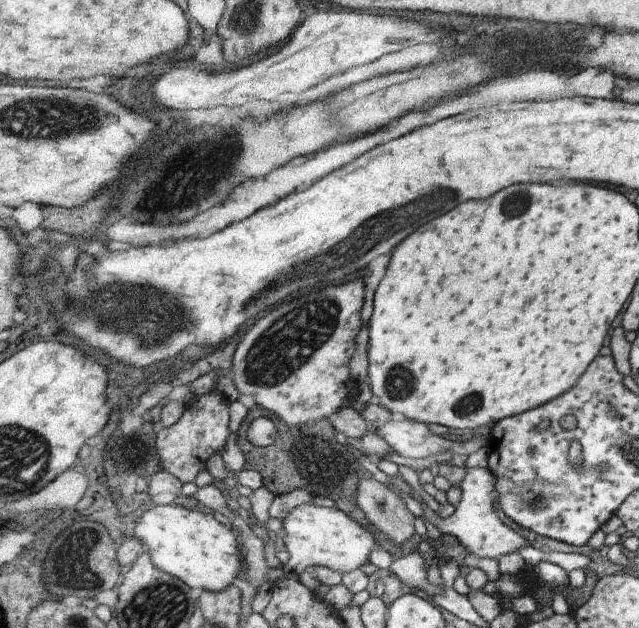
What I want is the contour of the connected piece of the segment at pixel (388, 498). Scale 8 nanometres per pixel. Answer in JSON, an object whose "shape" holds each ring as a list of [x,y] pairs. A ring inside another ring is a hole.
{"shape":[[[374,477],[360,487],[360,507],[392,542],[403,545],[415,535],[415,515],[397,490]]]}

